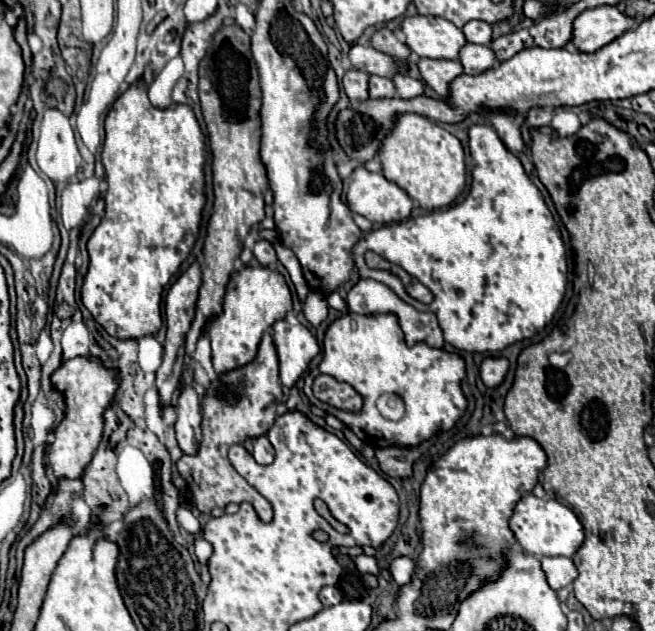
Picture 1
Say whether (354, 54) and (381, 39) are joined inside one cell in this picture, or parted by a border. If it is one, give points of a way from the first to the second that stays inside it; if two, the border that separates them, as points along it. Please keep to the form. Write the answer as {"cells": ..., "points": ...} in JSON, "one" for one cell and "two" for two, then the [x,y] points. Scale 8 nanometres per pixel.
{"cells":"two","points":[[369,44],[376,48],[376,50],[384,52],[384,54],[388,54],[388,56],[393,57],[393,59],[405,62]]}

